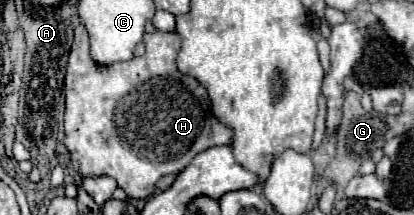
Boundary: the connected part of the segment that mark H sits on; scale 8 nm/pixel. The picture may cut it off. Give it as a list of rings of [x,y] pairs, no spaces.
[[[80,24],[74,30],[74,44],[70,50],[70,60],[68,60],[68,70],[66,70],[66,80],[64,80],[64,94],[66,94],[66,112],[64,112],[64,146],[70,152],[70,160],[72,160],[72,168],[82,176],[110,176],[118,182],[118,186],[128,194],[128,198],[148,198],[154,194],[156,182],[166,176],[166,174],[178,174],[182,172],[196,154],[212,148],[212,146],[224,146],[230,144],[232,140],[232,130],[226,128],[224,124],[220,124],[214,116],[212,116],[212,104],[208,98],[208,92],[204,90],[204,86],[200,82],[196,82],[190,76],[184,76],[178,72],[176,68],[176,56],[180,52],[180,38],[176,32],[152,32],[144,36],[144,44],[146,44],[146,54],[142,58],[132,58],[128,62],[114,62],[106,68],[98,68],[94,66],[90,54],[88,54],[88,32],[86,28]]]

